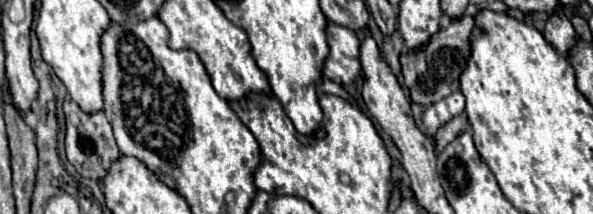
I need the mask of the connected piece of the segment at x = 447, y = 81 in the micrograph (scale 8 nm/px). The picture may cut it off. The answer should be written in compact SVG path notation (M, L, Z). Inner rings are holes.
M464 16L454 22L442 22L440 30L436 34L432 34L432 38L422 48L408 50L408 52L400 54L404 86L408 88L408 96L410 96L412 104L428 106L428 104L434 104L458 90L460 72L466 64L466 58L470 56L468 38L470 38L472 26L474 26L472 16ZM428 46L430 46L430 50L428 50ZM428 52L430 52L430 58L428 58Z

